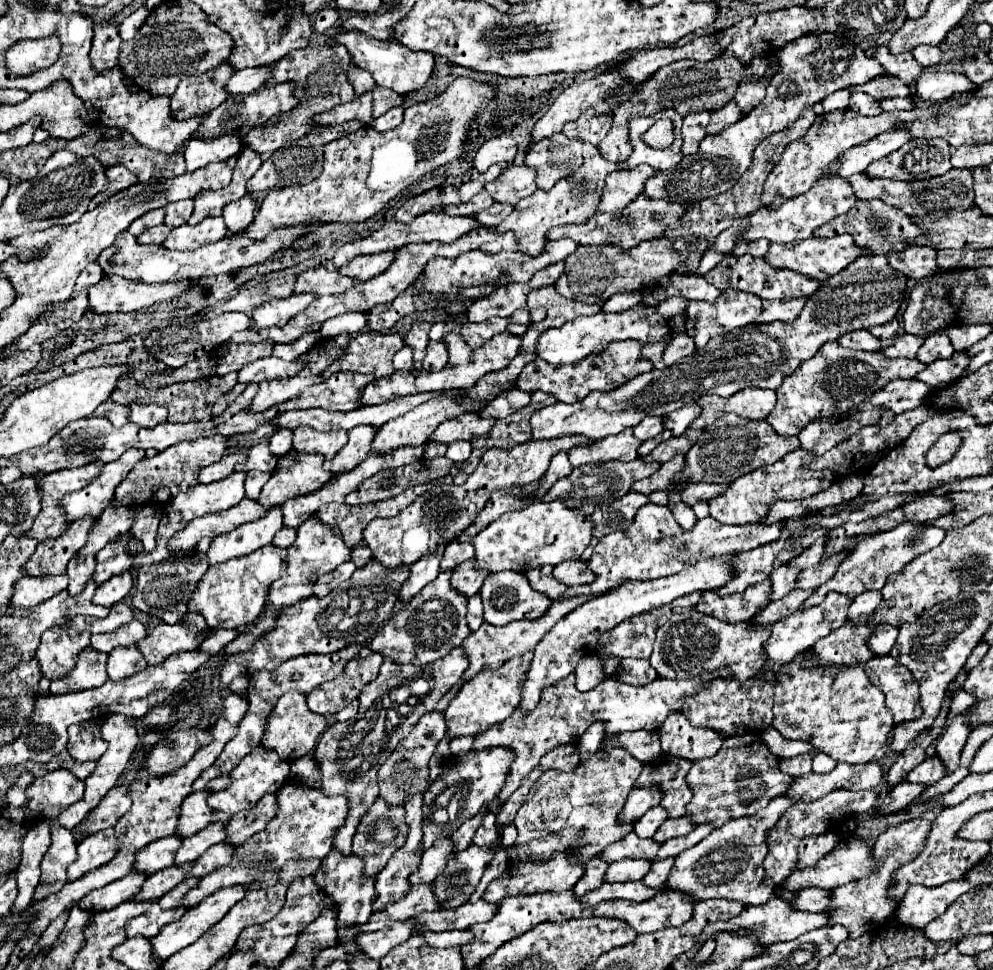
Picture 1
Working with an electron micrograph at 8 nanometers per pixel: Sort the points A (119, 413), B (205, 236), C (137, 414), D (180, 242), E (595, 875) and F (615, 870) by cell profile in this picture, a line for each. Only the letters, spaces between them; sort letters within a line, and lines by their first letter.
A
B D
C
E
F

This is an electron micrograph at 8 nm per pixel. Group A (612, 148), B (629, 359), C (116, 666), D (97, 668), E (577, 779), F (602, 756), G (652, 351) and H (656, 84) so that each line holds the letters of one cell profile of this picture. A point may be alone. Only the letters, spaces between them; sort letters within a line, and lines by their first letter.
A H
B
C
D
E F
G

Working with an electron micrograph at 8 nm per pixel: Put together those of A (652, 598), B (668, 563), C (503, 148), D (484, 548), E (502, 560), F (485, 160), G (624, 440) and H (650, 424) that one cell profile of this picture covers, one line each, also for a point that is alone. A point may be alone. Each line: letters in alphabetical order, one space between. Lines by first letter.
A
B
C F
D E
G
H

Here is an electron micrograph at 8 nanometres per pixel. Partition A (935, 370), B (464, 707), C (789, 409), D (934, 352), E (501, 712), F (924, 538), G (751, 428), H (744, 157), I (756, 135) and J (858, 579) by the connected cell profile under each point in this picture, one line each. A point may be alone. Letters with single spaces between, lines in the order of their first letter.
A
B E
C
D
F J
G
H I

